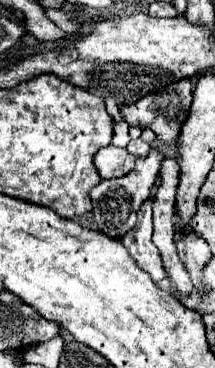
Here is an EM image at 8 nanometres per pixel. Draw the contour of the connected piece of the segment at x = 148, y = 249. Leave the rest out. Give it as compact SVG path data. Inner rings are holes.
M145 200L139 208L135 228L131 232L127 232L121 238L121 242L129 250L131 258L139 264L139 268L149 272L153 282L161 282L167 274L165 274L165 268L161 264L161 256L157 252L157 246L151 242L151 232L153 232L153 226L151 226L151 200Z

